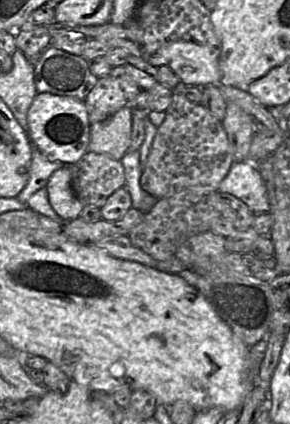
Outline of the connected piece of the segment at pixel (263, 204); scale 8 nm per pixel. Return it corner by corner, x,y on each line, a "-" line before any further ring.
243,161
232,163
217,191
237,197
252,212
267,213
270,210
267,189
258,170

